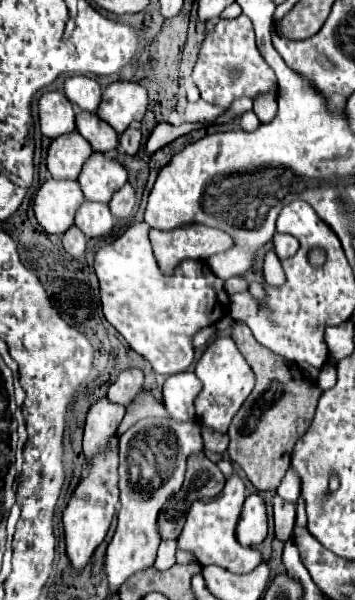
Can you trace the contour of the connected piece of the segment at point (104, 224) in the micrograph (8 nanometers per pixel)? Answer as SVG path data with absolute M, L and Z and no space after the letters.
M84 202L76 212L76 226L88 238L102 238L112 232L114 216L108 210L108 204Z

